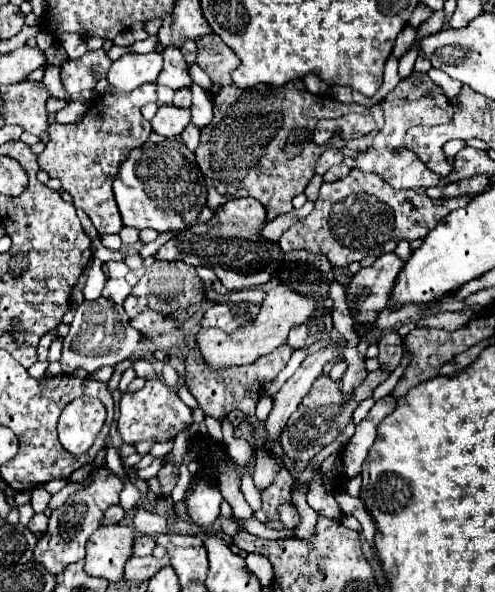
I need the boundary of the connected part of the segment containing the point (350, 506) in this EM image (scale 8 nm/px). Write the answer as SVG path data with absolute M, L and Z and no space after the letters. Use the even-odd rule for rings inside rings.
M339 489L333 491L333 496L339 503L339 506L343 512L353 515L359 521L366 541L371 547L373 547L375 525L372 521L372 517L369 515L367 509L365 509L365 505L361 499L351 497L347 492Z

